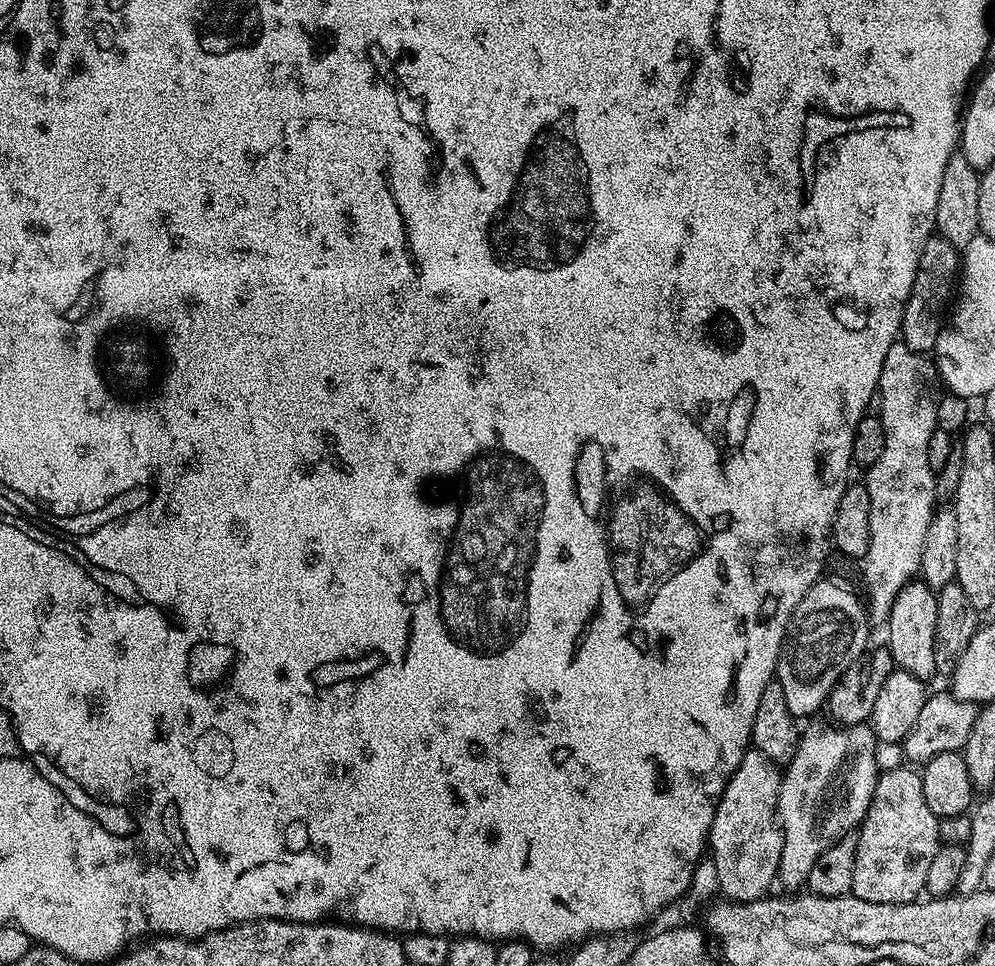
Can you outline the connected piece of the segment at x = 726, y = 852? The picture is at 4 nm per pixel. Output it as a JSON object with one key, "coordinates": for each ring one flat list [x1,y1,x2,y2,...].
{"coordinates":[[749,750,716,804,710,833,710,859,717,866,719,891,727,899,758,900,769,895,771,888,768,887,777,883,784,845,776,810,781,779,781,769,773,760,766,758,766,754]]}

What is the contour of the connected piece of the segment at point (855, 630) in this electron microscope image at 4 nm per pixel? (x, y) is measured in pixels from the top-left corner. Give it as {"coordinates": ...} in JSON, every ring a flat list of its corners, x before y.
{"coordinates":[[827,578,816,581,788,619,788,629,784,631,776,663,774,678,782,686,790,714,804,718,827,705,832,685,840,673,865,655,869,647,868,628,870,621,861,597,859,600,850,589]]}

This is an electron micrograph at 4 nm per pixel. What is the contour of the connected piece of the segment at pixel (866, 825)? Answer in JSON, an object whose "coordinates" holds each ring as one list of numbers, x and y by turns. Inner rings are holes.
{"coordinates":[[915,767,888,768,879,773,874,786,872,801,864,821,860,823,856,836,856,861,854,862,854,882,851,895,866,902,879,904,911,904,916,895,924,892,926,874,930,871,930,862,938,854,942,843,938,834,938,817,926,806,926,794,922,794,922,778]]}

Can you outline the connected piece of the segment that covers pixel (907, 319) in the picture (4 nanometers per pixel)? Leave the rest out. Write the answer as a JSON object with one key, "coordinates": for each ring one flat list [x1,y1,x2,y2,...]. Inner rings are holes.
{"coordinates":[[934,234,928,239,926,246,922,246,922,258,918,258,918,270,914,274,914,286,910,290,910,298,906,302,906,310,902,314,899,335,899,339,906,346,910,346,910,350,928,354,935,349,940,331,946,326,946,313,953,303,961,272,961,249,946,242,946,238]]}

